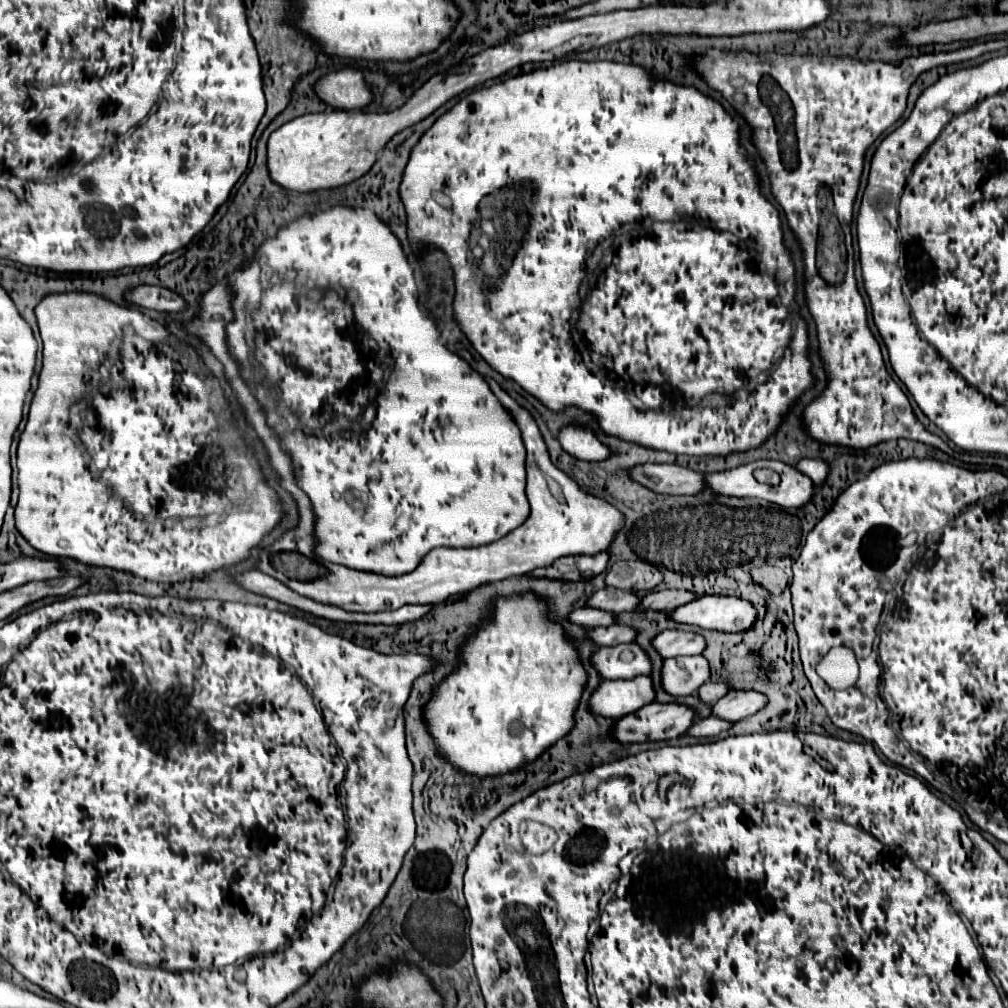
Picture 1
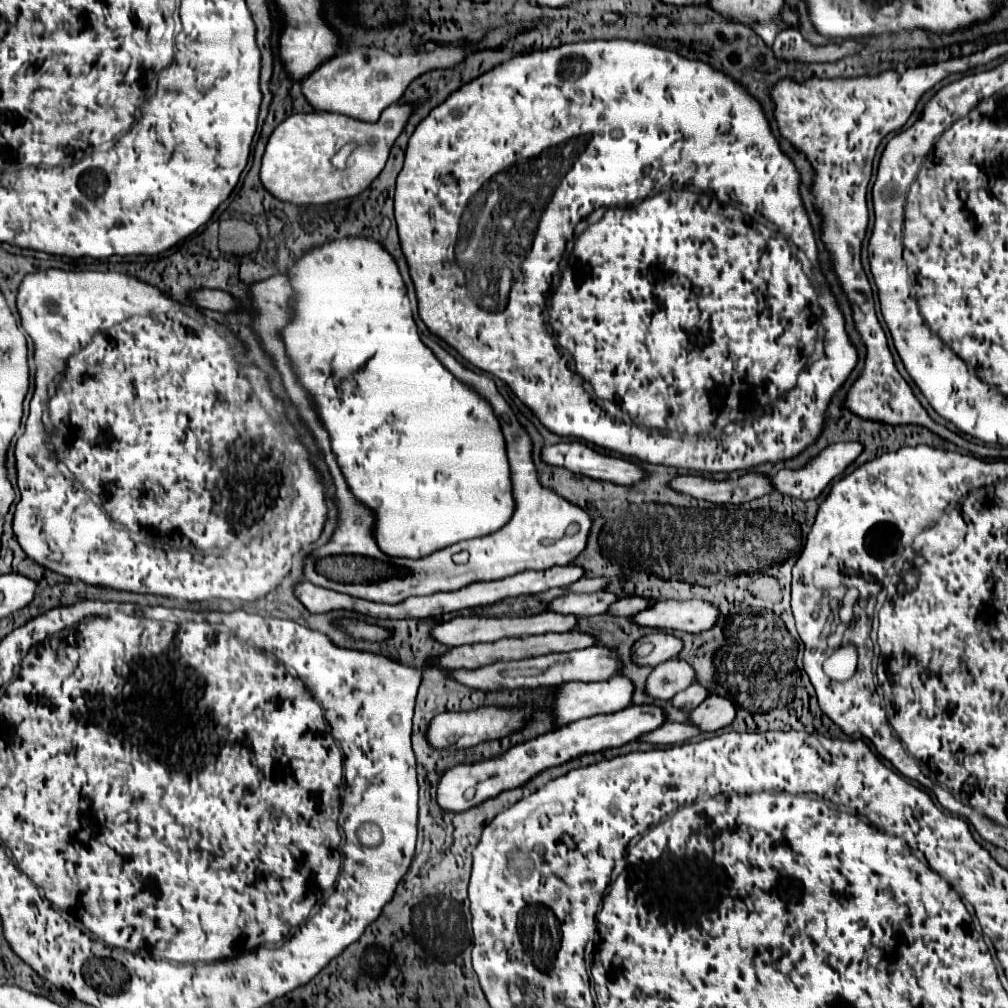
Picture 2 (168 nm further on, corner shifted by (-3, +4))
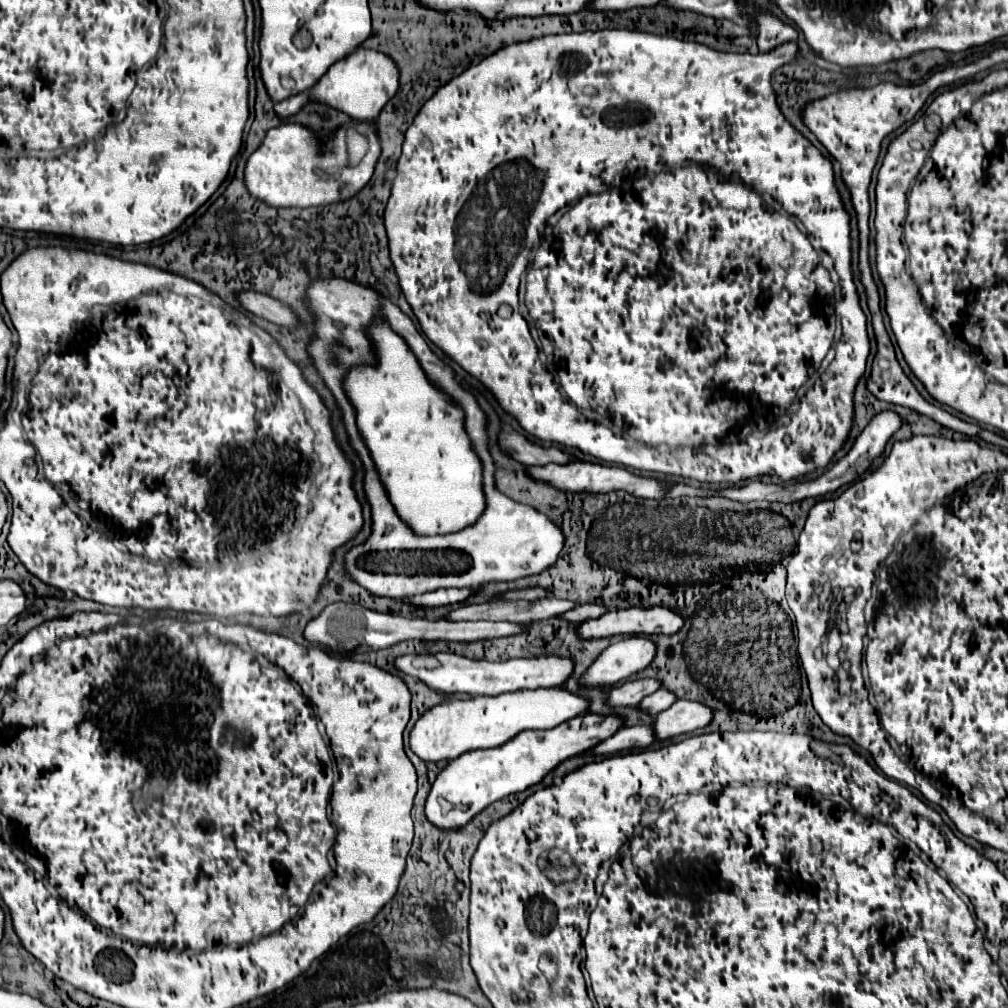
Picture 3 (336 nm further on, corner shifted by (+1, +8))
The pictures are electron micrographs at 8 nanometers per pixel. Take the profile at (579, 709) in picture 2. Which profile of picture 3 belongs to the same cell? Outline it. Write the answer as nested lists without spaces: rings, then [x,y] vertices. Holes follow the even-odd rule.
[[[562,688],[518,690],[500,696],[474,696],[470,700],[450,700],[424,712],[410,732],[410,750],[426,762],[454,760],[464,752],[480,748],[500,748],[524,730],[550,730],[560,722],[584,714],[588,700]]]

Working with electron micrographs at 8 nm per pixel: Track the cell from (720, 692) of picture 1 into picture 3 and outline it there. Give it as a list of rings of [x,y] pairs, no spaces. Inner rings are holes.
[[[660,688],[660,690],[656,690],[654,694],[650,694],[650,696],[646,696],[646,698],[642,700],[642,702],[638,704],[638,710],[646,712],[646,714],[650,714],[650,716],[656,716],[658,712],[670,708],[674,702],[676,702],[676,696],[674,696],[670,690]]]

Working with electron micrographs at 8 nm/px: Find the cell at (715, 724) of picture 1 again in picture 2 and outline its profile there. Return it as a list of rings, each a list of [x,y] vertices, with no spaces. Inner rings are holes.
[[[666,722],[660,730],[644,734],[640,740],[650,742],[650,744],[682,744],[682,742],[692,740],[698,734],[700,734],[700,730],[692,722],[684,722],[684,724]]]

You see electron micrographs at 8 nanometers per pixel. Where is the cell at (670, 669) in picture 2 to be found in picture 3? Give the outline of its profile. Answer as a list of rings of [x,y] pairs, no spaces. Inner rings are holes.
[[[644,678],[644,680],[632,680],[632,682],[624,682],[622,686],[616,686],[608,692],[606,704],[612,708],[618,706],[636,706],[642,698],[646,698],[648,694],[656,692],[660,688],[660,682],[654,678]]]

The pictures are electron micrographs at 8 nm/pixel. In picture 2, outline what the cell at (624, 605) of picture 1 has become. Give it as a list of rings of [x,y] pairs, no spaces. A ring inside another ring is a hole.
[[[600,590],[594,594],[572,594],[568,592],[566,596],[556,598],[550,604],[550,610],[562,612],[562,614],[574,614],[574,616],[594,616],[594,614],[604,614],[608,612],[610,604],[618,600],[618,594]]]

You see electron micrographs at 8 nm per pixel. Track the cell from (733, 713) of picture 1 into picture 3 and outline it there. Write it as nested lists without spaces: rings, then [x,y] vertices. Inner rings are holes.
[[[676,700],[668,710],[660,712],[650,724],[656,740],[668,740],[678,734],[694,732],[710,724],[712,710],[700,702]]]

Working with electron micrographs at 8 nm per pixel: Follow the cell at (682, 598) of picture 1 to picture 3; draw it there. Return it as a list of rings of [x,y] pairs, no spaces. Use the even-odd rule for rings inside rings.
[[[584,604],[584,606],[576,606],[572,612],[560,614],[560,618],[566,620],[568,624],[580,624],[580,622],[592,620],[592,618],[596,618],[596,616],[602,616],[604,612],[606,612],[604,606],[598,606],[598,604]]]

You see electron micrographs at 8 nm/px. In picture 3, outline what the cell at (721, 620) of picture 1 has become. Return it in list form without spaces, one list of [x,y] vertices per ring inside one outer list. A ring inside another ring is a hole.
[[[652,606],[652,608],[624,608],[624,610],[612,610],[606,612],[606,616],[600,616],[596,620],[588,620],[576,628],[578,636],[584,640],[596,640],[596,638],[610,638],[616,634],[674,634],[682,628],[684,620],[674,614],[672,610],[664,606]]]

